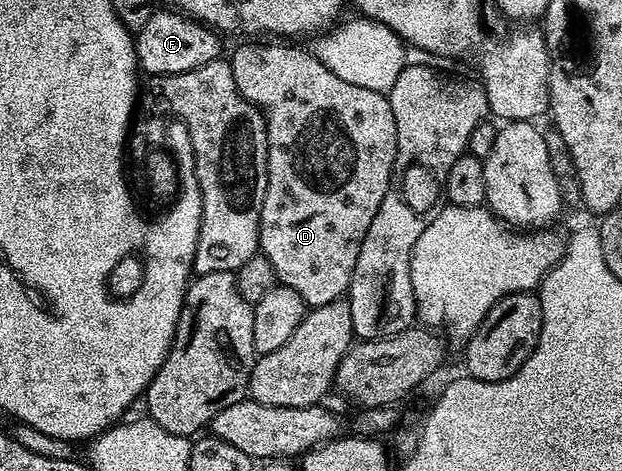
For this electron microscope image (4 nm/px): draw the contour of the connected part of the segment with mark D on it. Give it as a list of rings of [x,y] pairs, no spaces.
[[[245,40],[245,43],[227,58],[231,72],[235,76],[235,88],[244,98],[256,106],[265,116],[267,128],[267,192],[263,196],[263,212],[259,220],[259,250],[271,264],[277,274],[277,281],[287,288],[295,288],[305,301],[306,307],[331,304],[337,298],[345,298],[349,289],[351,272],[355,272],[355,260],[359,260],[359,248],[363,244],[363,236],[367,236],[367,228],[371,228],[371,220],[375,220],[375,212],[379,212],[379,204],[383,204],[383,196],[387,196],[387,188],[391,180],[391,172],[395,164],[397,151],[397,133],[395,132],[395,116],[391,116],[391,104],[384,93],[372,90],[369,84],[347,84],[347,80],[339,80],[331,68],[327,68],[317,58],[316,53],[300,50],[297,44],[280,46],[277,40]]]

